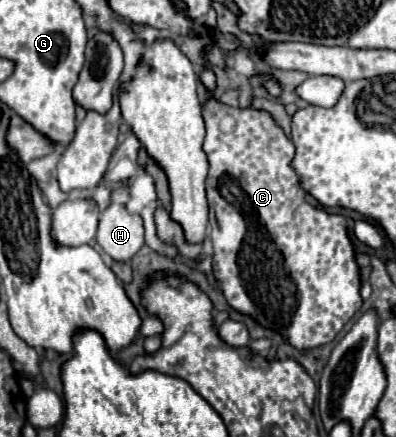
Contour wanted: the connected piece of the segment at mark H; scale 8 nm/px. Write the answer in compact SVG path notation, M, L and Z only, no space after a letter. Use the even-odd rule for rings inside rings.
M125 189L113 191L111 205L101 213L99 231L95 237L105 255L119 263L131 261L131 257L143 247L141 217L127 213L127 201L129 193Z

